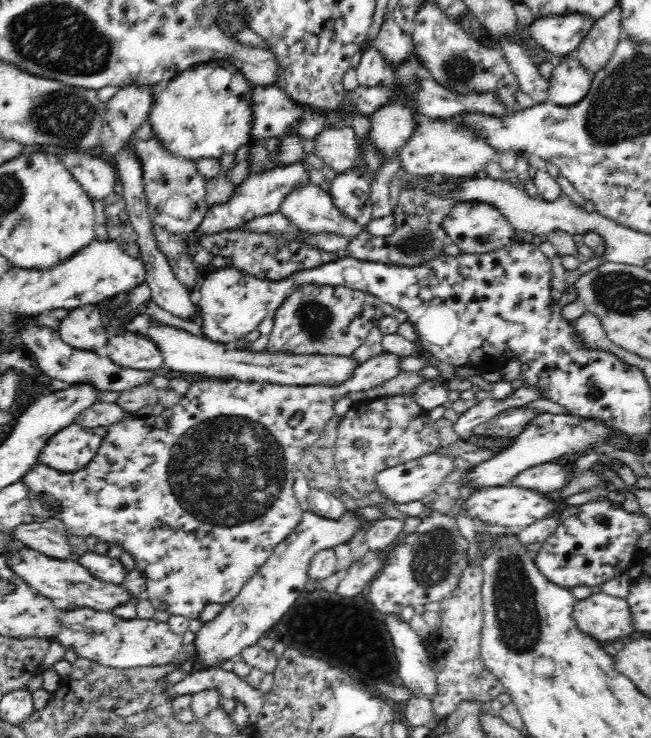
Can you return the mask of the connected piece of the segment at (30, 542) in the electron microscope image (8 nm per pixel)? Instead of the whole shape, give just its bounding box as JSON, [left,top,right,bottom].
[13,520,75,561]

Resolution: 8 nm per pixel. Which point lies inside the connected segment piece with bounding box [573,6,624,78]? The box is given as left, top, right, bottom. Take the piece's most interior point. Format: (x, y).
(596, 49)

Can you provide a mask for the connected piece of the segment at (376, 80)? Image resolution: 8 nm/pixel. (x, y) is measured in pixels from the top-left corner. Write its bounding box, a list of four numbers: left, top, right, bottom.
[355,46,393,87]

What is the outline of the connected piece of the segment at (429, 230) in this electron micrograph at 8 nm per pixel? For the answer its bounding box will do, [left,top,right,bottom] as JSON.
[346,187,457,267]

